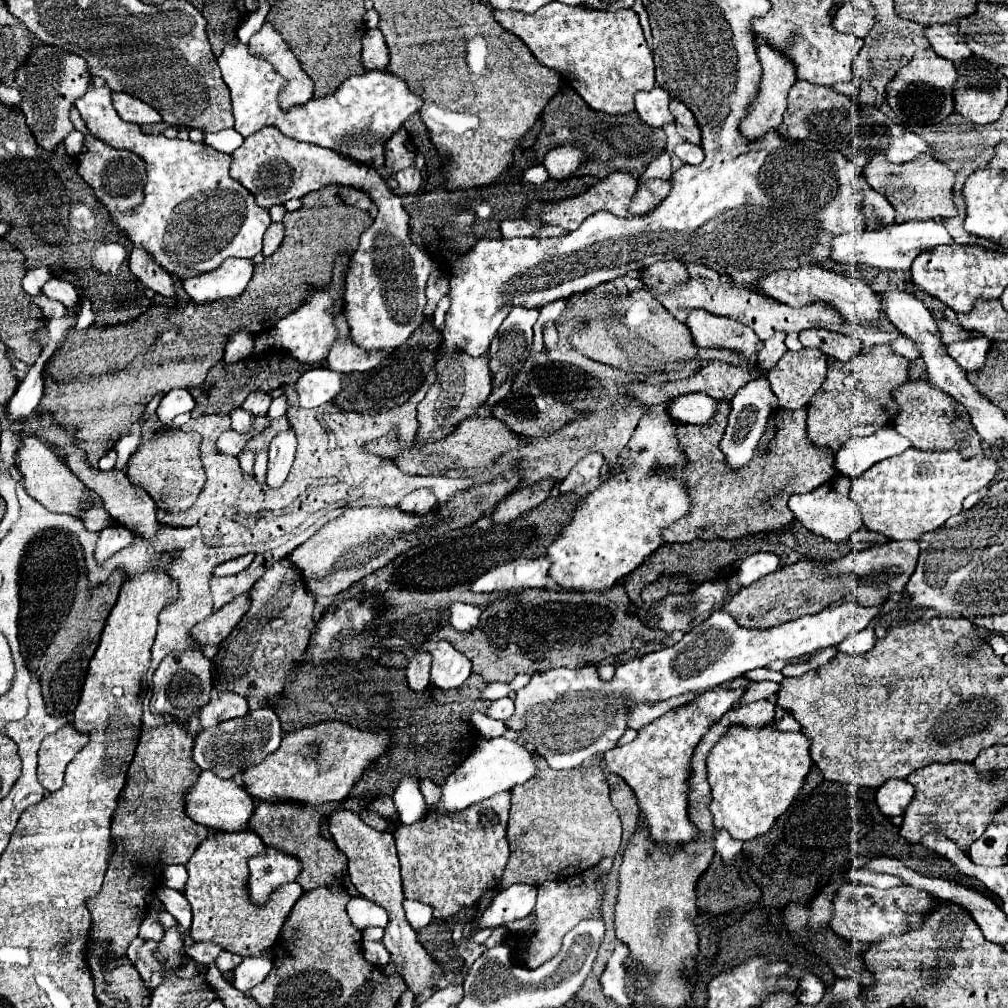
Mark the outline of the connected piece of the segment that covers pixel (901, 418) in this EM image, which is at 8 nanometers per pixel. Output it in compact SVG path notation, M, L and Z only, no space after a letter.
M925 379L907 381L901 387L895 387L891 391L891 395L899 407L893 427L899 435L909 439L913 447L927 449L927 451L953 449L965 457L973 457L973 455L983 453L981 439L967 415L967 409L959 407L959 403L955 399L951 399L951 395L929 387L929 383Z

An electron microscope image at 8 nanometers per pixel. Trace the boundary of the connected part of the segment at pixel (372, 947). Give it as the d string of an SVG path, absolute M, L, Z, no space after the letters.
M363 941L363 957L375 965L387 965L391 955L385 951L383 941Z

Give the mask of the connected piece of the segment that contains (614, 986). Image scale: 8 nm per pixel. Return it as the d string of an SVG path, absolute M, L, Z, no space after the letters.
M619 943L613 951L613 955L607 961L607 967L601 975L601 987L603 987L603 995L611 997L615 1003L629 1007L631 999L625 991L625 967L623 961L627 957L627 947L623 943Z

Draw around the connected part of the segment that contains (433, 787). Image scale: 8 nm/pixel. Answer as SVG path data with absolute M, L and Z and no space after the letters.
M421 779L419 785L421 785L421 793L423 793L427 807L429 808L431 805L435 805L441 796L440 786L433 783L430 779Z

